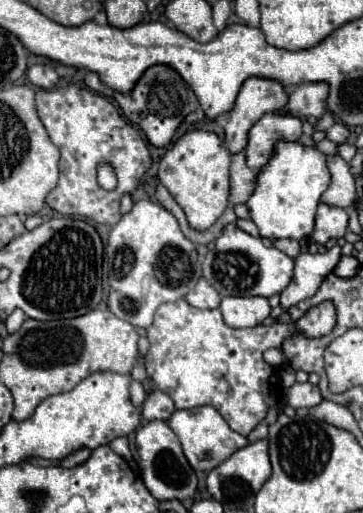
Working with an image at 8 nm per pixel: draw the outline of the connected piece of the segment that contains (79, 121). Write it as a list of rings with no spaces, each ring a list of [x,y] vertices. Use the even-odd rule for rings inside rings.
[[[63,85],[55,89],[39,89],[35,101],[49,139],[61,151],[59,183],[47,195],[47,205],[63,215],[77,215],[89,221],[115,225],[121,217],[121,197],[125,193],[135,193],[143,173],[151,165],[151,155],[139,131],[119,115],[111,101],[91,93],[87,87]],[[103,161],[111,161],[117,171],[119,185],[115,191],[105,191],[97,185],[97,165]]]

